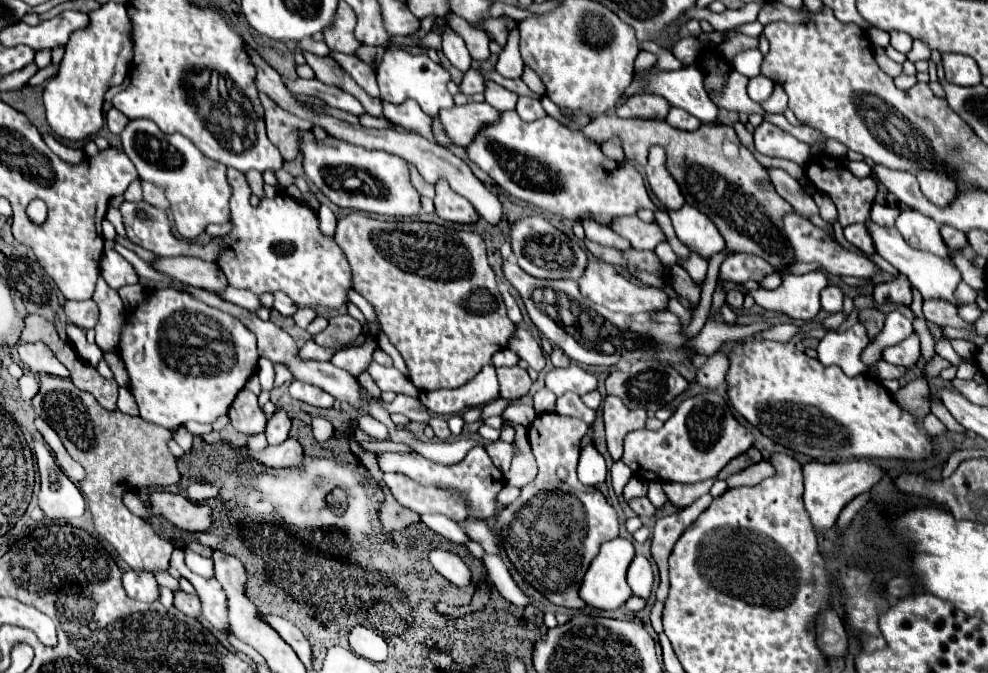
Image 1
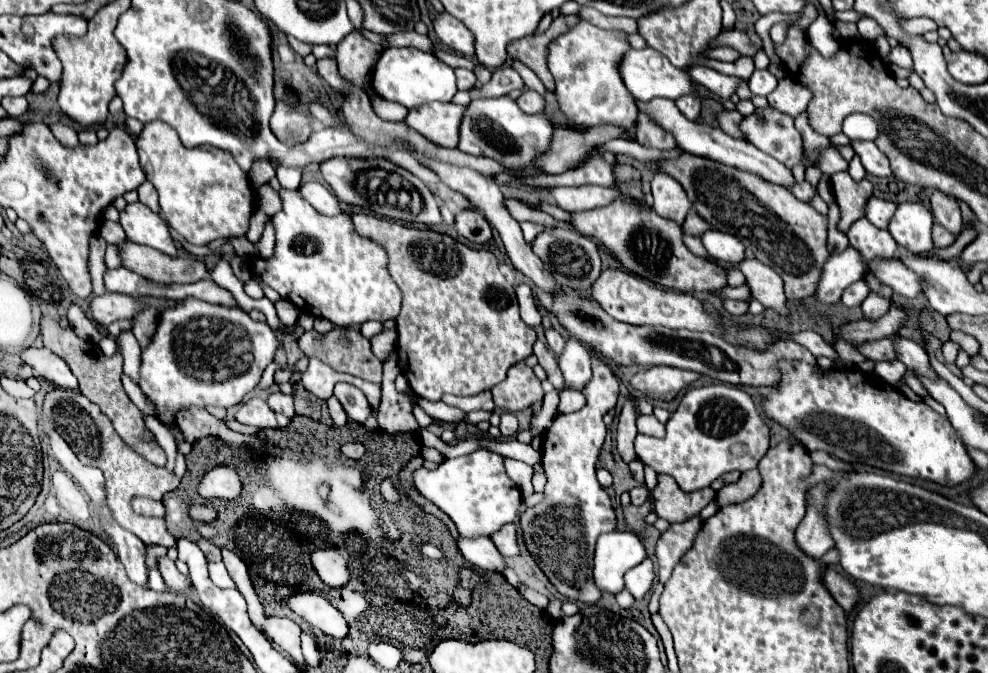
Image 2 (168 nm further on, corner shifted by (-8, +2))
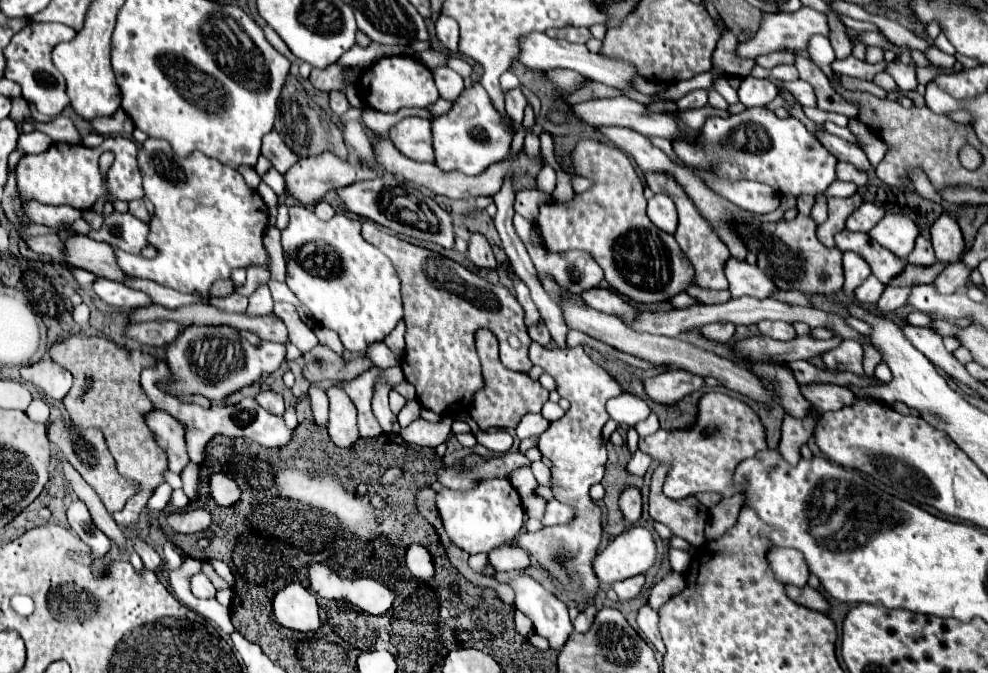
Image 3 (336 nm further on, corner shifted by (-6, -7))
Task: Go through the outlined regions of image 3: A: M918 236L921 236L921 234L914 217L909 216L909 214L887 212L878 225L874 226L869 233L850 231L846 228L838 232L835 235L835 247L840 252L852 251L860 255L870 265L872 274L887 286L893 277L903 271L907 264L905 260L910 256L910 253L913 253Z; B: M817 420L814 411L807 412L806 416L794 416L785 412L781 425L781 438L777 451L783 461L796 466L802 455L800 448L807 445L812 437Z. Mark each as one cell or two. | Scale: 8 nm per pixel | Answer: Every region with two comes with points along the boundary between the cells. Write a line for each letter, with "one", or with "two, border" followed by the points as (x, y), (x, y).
A: two, border (867, 234), (886, 248), (904, 260)
B: one

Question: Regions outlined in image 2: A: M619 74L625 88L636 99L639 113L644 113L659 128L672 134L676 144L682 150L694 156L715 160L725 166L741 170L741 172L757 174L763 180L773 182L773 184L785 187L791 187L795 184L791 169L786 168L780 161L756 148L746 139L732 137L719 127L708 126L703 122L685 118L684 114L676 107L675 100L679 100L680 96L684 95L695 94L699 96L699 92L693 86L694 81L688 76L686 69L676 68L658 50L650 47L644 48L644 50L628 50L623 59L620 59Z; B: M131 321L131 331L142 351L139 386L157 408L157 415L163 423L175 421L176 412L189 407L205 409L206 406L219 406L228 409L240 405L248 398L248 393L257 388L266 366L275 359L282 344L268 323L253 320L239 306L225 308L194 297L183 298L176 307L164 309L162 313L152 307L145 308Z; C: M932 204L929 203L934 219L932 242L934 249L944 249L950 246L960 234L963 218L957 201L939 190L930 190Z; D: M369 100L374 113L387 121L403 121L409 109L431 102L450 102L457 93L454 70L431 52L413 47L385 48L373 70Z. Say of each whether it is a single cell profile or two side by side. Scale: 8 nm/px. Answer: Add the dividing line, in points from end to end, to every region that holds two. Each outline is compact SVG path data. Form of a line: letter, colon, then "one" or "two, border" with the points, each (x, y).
A: two, border (636, 100), (642, 99), (646, 102), (652, 98), (669, 98), (674, 101)
B: two, border (159, 313), (155, 331), (143, 351)
C: two, border (934, 222), (938, 222), (956, 235)
D: two, border (371, 92), (386, 100), (396, 101), (408, 109)

